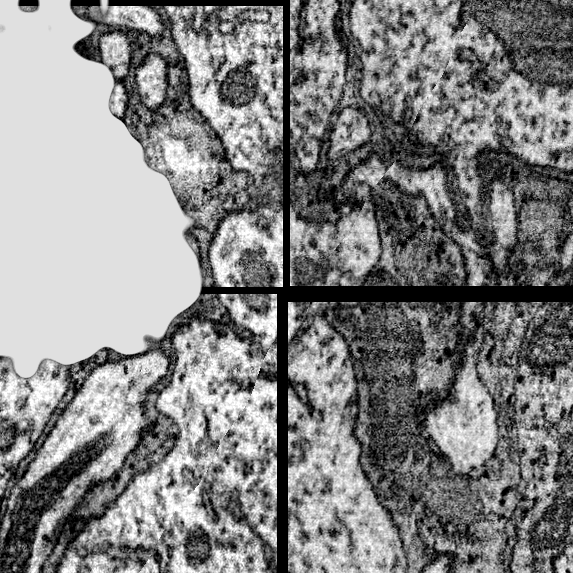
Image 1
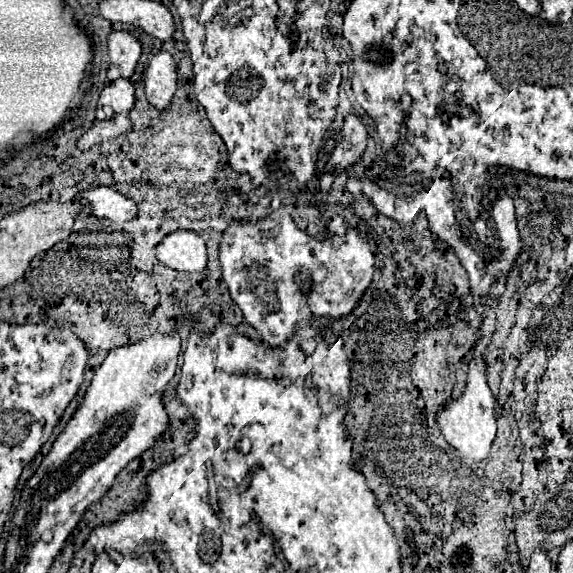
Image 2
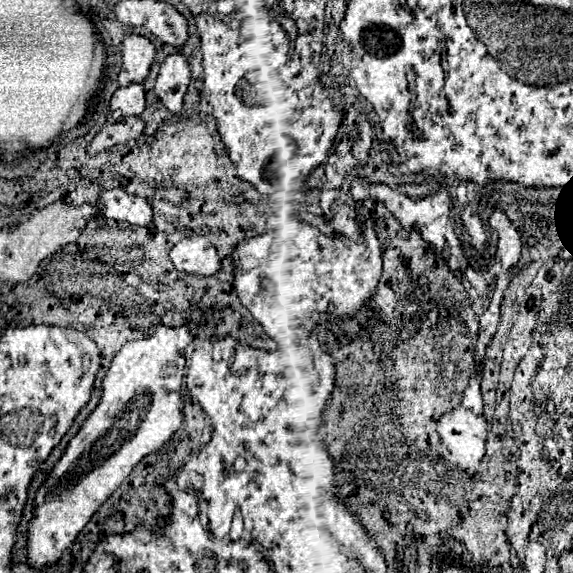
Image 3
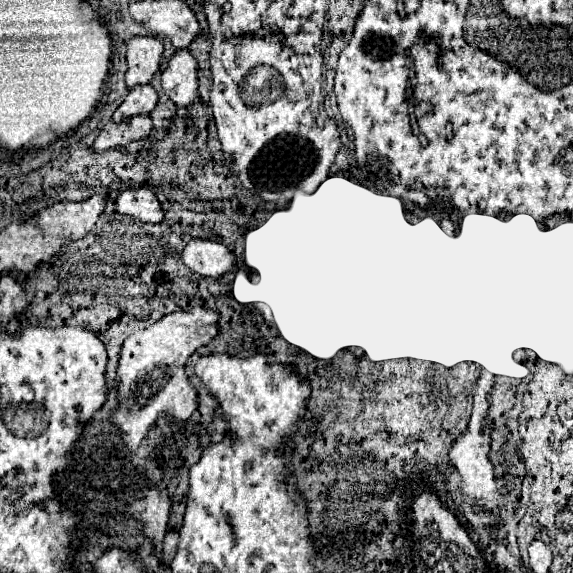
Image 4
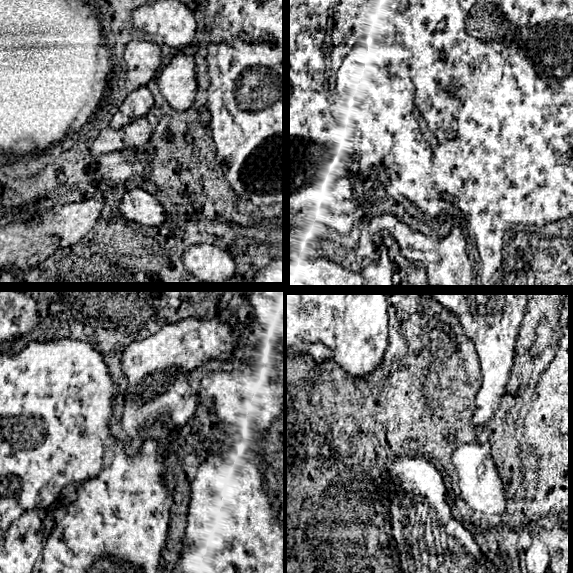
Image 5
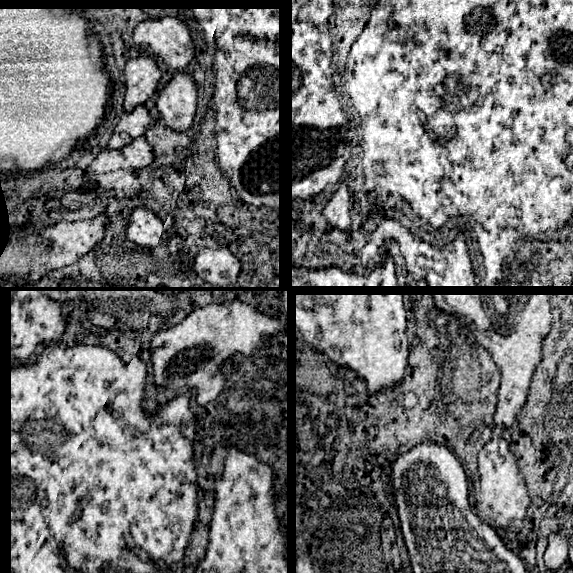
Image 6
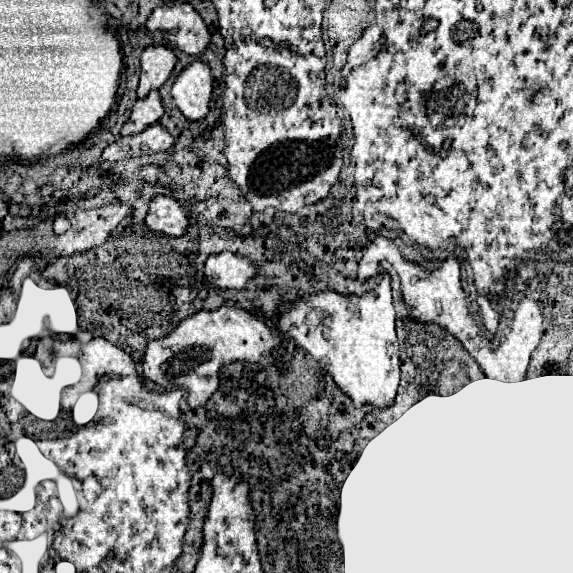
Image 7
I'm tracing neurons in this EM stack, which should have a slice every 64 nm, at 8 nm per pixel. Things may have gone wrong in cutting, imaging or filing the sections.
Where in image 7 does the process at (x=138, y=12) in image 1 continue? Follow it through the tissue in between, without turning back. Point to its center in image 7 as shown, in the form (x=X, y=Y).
(x=180, y=24)

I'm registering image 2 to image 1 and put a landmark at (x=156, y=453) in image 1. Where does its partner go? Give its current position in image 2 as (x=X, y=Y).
(x=164, y=446)

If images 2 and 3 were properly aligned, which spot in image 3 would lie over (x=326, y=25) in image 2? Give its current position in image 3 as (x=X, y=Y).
(x=331, y=11)

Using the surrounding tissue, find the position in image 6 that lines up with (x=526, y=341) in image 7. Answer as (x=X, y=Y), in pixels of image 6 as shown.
(x=539, y=340)

